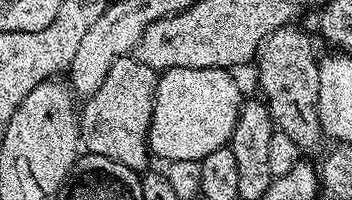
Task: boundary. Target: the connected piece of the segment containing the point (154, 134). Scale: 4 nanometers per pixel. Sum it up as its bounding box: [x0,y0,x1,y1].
[148,67,240,163]

